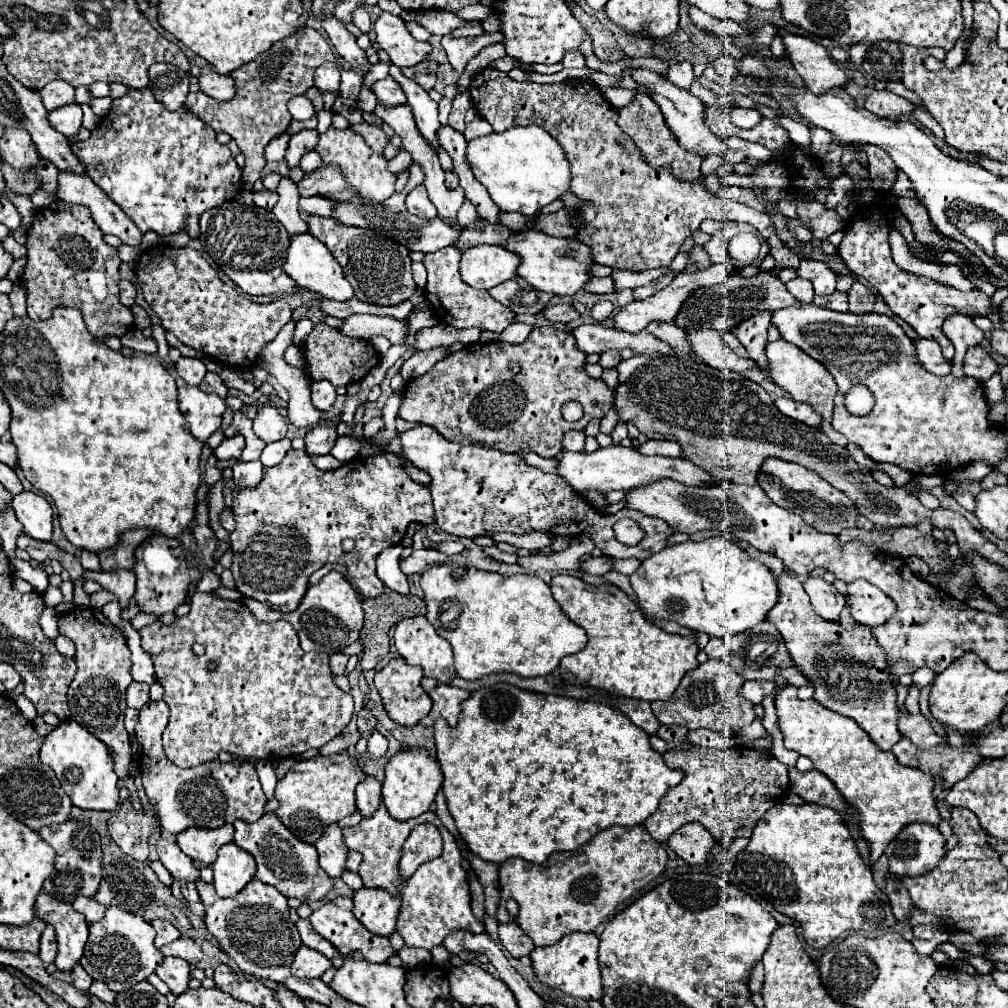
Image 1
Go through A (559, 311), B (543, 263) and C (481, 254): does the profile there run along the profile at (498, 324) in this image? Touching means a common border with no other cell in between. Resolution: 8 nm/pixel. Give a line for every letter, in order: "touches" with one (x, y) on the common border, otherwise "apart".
A: apart
B: apart
C: touches (464, 280)

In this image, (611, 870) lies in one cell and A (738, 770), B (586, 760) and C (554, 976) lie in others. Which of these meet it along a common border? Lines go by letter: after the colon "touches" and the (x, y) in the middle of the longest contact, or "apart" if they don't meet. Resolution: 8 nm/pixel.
A: touches (652, 836)
B: touches (569, 851)
C: touches (564, 936)

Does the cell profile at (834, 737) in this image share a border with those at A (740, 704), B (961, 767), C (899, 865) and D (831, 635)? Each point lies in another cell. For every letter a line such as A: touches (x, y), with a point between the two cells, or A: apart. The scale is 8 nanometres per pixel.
A: apart
B: touches (911, 765)
C: touches (905, 827)
D: touches (854, 721)

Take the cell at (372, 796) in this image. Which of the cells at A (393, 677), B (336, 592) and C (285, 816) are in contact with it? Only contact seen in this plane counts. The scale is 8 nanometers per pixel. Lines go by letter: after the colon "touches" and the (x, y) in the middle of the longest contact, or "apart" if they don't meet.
A: apart
B: apart
C: touches (355, 789)

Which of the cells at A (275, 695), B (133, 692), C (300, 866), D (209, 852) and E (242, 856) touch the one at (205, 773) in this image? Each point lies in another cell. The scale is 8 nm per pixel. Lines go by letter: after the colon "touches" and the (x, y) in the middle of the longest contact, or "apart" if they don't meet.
A: touches (164, 750)
B: touches (144, 706)
C: touches (247, 821)
D: touches (205, 827)
E: apart

